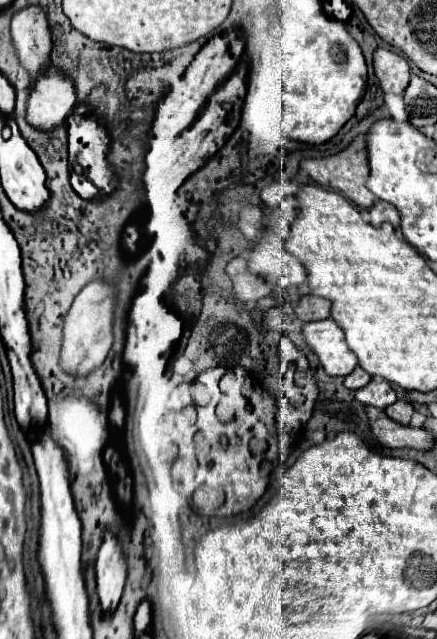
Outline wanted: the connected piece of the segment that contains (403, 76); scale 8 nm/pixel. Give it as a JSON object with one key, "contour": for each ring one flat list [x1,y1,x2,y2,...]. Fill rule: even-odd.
{"contour":[[390,49,374,51,374,73,384,93,404,93,410,81,408,61]]}

